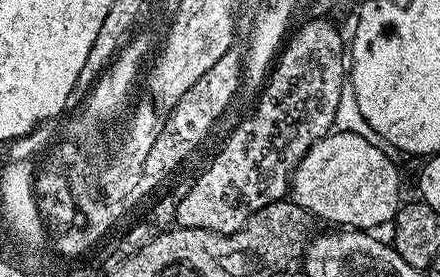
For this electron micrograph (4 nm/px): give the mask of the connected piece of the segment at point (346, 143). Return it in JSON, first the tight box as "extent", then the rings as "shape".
{"extent":[289,132,401,232],"shape":[[[353,132],[326,134],[312,144],[295,166],[289,187],[290,197],[298,206],[305,208],[308,214],[316,219],[324,218],[327,224],[334,224],[339,228],[371,232],[376,229],[374,226],[394,223],[401,197],[399,198],[399,170],[390,156],[392,157],[382,145],[365,140],[365,136],[353,136]]]}

